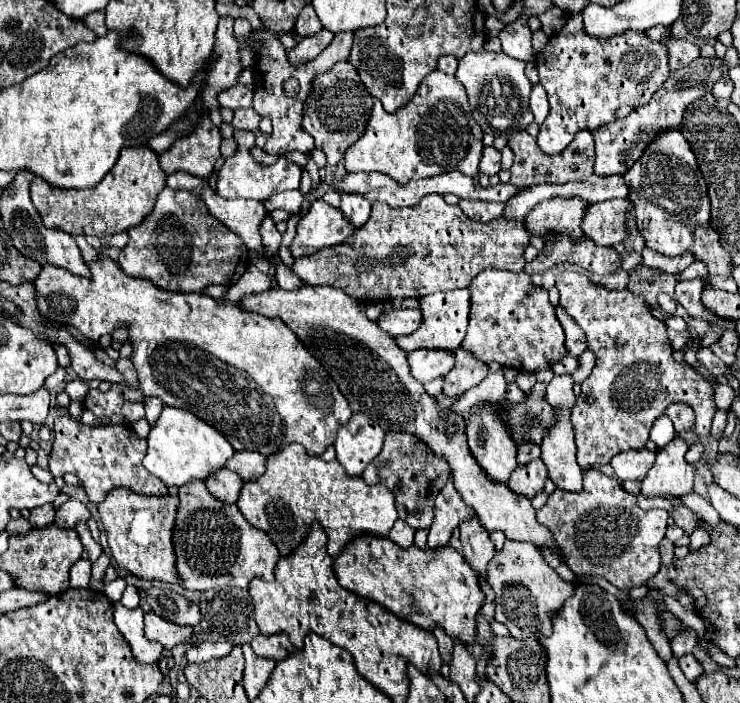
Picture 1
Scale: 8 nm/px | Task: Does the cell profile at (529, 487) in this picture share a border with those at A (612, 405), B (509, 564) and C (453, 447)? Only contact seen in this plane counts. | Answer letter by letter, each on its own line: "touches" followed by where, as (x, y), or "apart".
A: apart
B: apart
C: touches (516, 492)

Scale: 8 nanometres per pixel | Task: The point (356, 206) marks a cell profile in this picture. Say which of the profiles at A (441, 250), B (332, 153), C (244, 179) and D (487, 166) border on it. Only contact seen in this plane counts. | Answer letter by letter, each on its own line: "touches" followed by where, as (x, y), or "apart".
A: touches (368, 217)
B: apart
C: apart
D: apart

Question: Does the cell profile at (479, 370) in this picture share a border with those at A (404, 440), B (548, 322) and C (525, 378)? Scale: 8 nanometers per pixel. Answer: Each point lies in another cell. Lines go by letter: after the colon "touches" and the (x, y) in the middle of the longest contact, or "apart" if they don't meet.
A: apart
B: touches (473, 354)
C: apart

